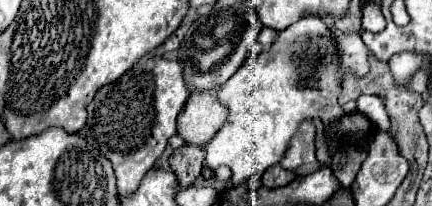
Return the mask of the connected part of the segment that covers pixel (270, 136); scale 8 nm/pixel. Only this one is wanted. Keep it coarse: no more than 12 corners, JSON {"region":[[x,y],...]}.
{"region":[[319,16],[279,32],[221,86],[211,170],[259,189],[307,120],[343,112]]}

